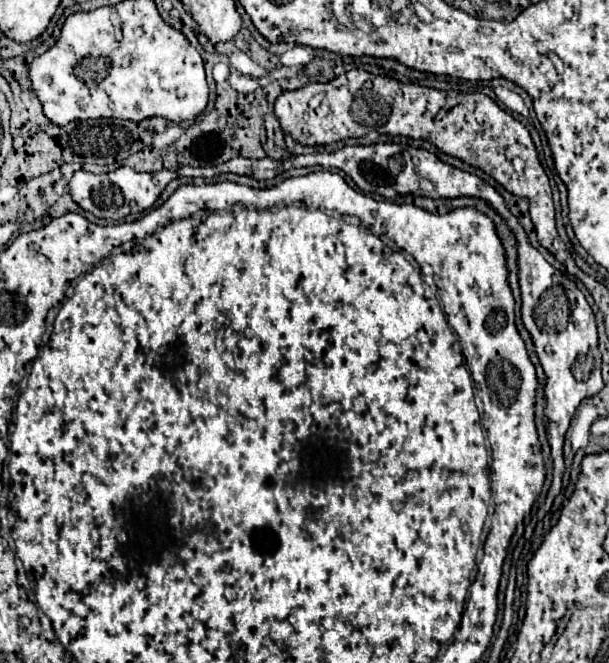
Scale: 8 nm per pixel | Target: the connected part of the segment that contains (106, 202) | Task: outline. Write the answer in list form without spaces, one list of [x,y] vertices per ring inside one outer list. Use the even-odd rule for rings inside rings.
[[[122,166],[108,174],[92,174],[78,170],[74,172],[70,180],[70,196],[72,200],[86,212],[94,214],[96,218],[110,218],[110,220],[122,220],[130,214],[144,212],[152,208],[152,204],[158,200],[160,192],[166,188],[166,184],[176,178],[178,172],[172,170],[160,170],[160,172],[136,172],[128,166]]]

